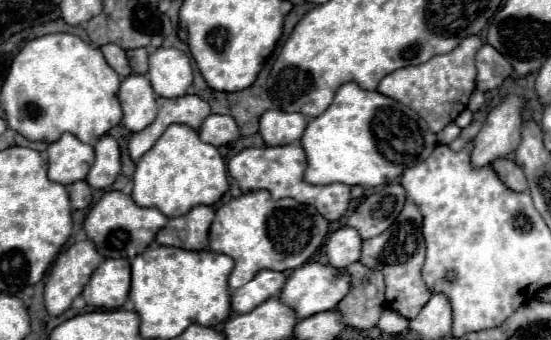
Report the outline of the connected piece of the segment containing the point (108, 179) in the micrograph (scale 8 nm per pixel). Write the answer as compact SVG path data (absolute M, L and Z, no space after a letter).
M102 136L94 144L94 164L86 176L86 182L92 188L104 190L114 184L118 172L120 172L120 148L112 136Z

